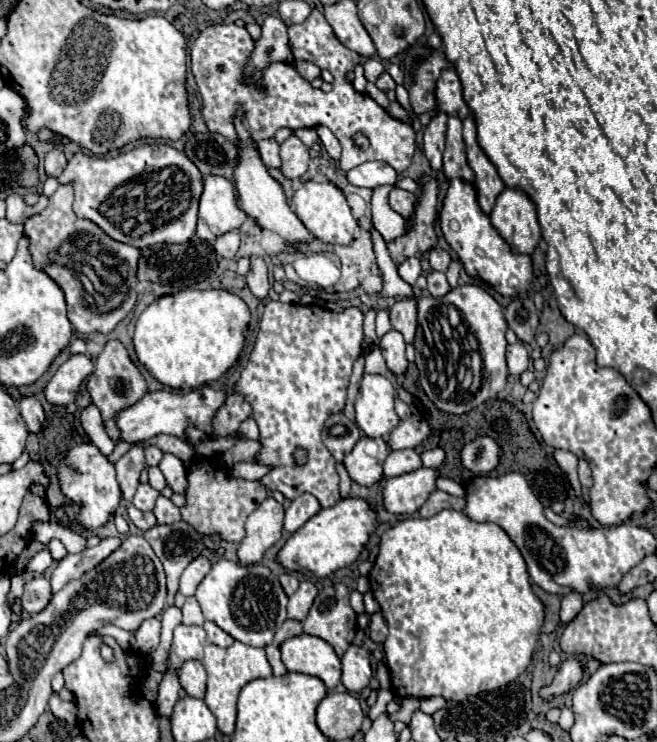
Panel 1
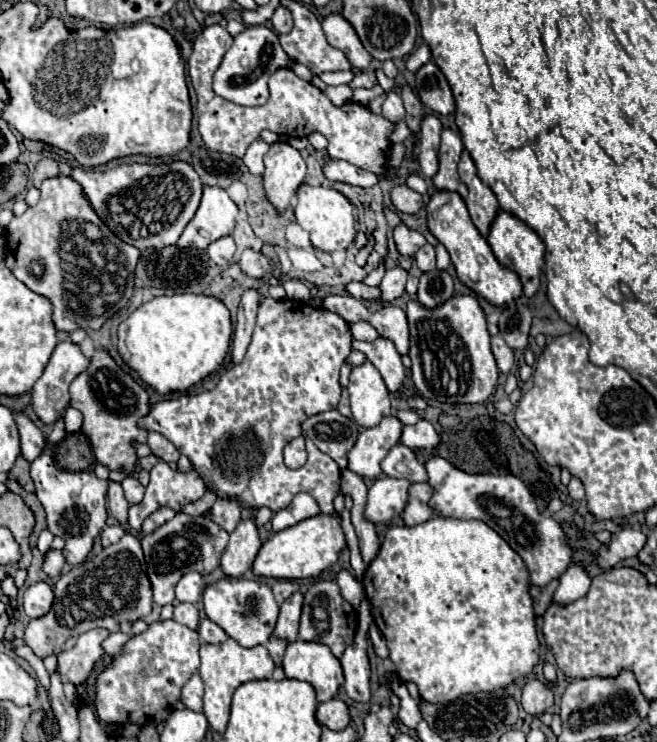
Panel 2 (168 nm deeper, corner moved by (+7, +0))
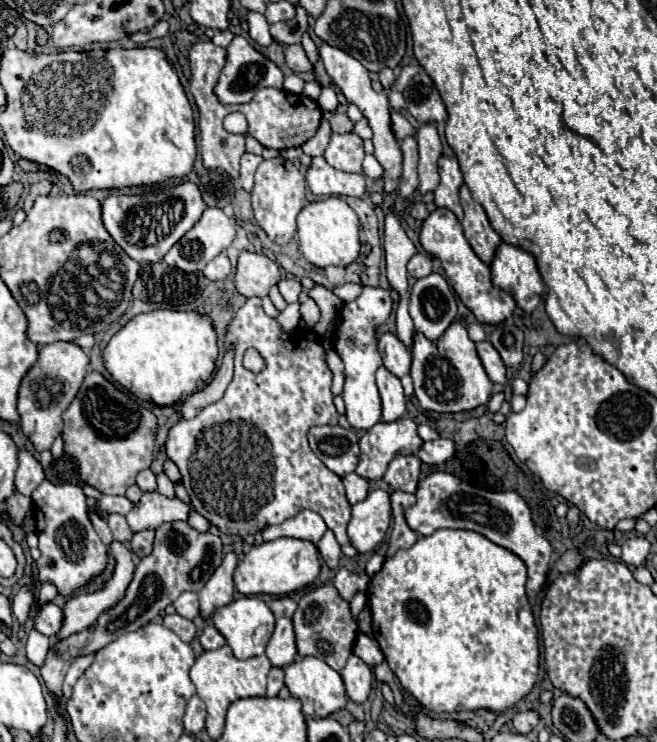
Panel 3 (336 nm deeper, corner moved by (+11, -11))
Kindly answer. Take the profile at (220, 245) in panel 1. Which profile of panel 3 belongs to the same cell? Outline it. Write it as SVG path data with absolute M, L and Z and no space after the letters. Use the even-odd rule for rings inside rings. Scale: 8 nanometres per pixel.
M219 253L211 263L207 263L203 273L211 281L223 281L223 279L227 279L229 271L231 271L231 263L229 263L227 253Z

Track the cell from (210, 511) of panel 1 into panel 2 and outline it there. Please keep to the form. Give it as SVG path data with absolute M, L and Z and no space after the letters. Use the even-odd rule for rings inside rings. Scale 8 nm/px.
M217 498L215 506L211 508L211 512L209 512L207 518L213 520L213 522L217 522L227 532L233 532L235 526L239 524L239 520L241 520L241 506L235 500Z

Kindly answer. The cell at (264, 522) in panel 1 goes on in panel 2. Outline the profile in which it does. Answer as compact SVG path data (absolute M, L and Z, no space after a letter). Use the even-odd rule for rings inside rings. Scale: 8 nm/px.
M253 518L239 522L239 526L231 532L229 546L221 556L223 574L231 580L239 578L253 564L259 548L261 548L261 540Z

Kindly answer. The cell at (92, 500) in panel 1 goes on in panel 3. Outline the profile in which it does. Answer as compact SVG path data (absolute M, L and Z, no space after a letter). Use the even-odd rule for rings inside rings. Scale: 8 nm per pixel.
M47 479L33 491L31 499L41 551L37 561L37 581L51 581L57 585L61 595L71 595L73 589L85 585L93 575L101 573L107 563L107 547L101 543L89 519L93 507L87 503L87 497L79 485L53 485Z

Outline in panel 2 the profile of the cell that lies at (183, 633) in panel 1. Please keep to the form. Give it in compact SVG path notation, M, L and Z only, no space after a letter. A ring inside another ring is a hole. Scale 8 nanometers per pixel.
M157 620L147 626L145 632L131 636L123 644L121 652L113 656L113 662L107 664L95 678L95 714L103 724L159 724L167 722L175 702L181 698L181 688L185 682L199 670L199 634L175 620Z

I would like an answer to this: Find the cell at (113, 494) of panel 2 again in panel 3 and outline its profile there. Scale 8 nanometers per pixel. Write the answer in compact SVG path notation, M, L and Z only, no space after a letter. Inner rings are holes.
M117 513L107 515L107 525L109 525L109 529L113 531L115 541L127 543L127 541L133 537L133 533L131 533L131 529L129 529L129 525L127 525L127 521L125 521L123 515L117 515Z

